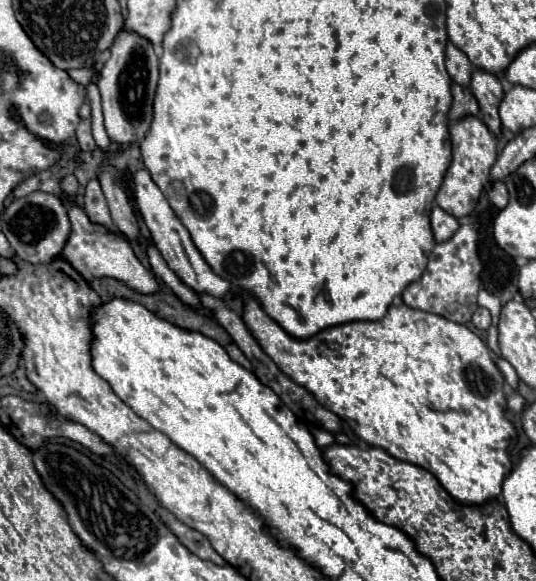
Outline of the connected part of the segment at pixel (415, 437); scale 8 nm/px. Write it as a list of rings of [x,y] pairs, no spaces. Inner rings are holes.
[[[249,299],[245,303],[245,311],[243,311],[243,321],[247,323],[249,331],[255,335],[255,339],[259,341],[259,345],[263,347],[263,351],[277,363],[277,367],[289,375],[295,383],[303,385],[307,391],[311,391],[315,395],[315,399],[327,407],[331,413],[339,415],[343,421],[349,423],[349,427],[363,439],[367,441],[369,445],[375,445],[375,447],[381,447],[385,449],[391,457],[395,459],[401,459],[401,461],[407,461],[407,463],[413,463],[413,465],[419,465],[423,467],[425,471],[431,471],[437,481],[443,485],[443,489],[459,503],[463,505],[475,505],[475,503],[487,503],[487,499],[497,499],[501,495],[501,485],[503,485],[503,479],[509,475],[511,467],[513,467],[513,461],[509,457],[509,443],[511,439],[517,439],[517,431],[515,431],[515,425],[513,421],[507,419],[507,409],[505,409],[505,403],[507,403],[507,395],[505,395],[505,379],[499,371],[499,367],[495,365],[495,361],[491,359],[491,353],[489,353],[489,347],[471,331],[467,329],[465,325],[459,325],[459,323],[453,323],[441,315],[433,315],[433,313],[425,313],[425,311],[419,311],[419,309],[409,309],[407,305],[399,303],[399,305],[391,305],[387,315],[379,321],[353,321],[353,323],[345,323],[345,325],[337,325],[337,327],[329,327],[317,335],[313,335],[311,339],[293,339],[289,333],[285,333],[271,317],[265,315],[265,311],[261,309],[261,305],[255,301],[255,299]]]

